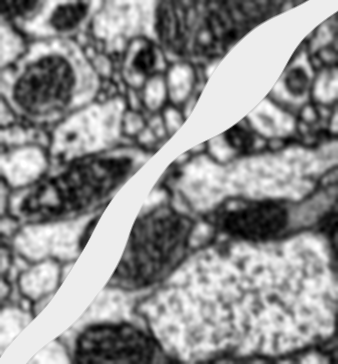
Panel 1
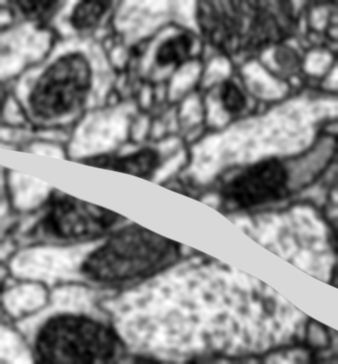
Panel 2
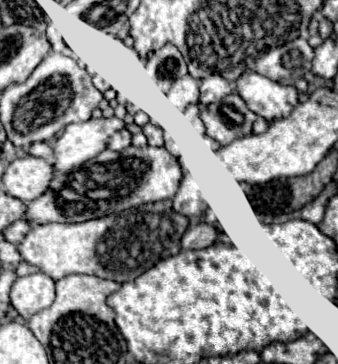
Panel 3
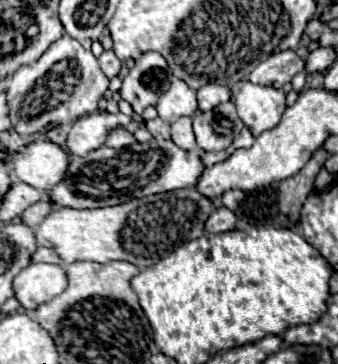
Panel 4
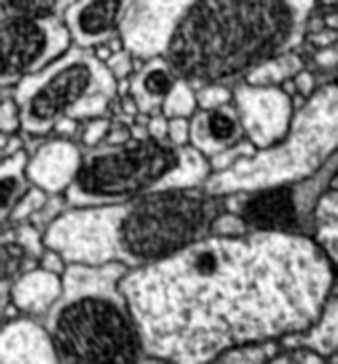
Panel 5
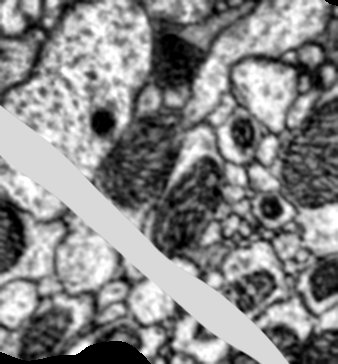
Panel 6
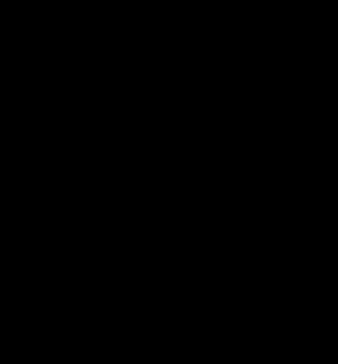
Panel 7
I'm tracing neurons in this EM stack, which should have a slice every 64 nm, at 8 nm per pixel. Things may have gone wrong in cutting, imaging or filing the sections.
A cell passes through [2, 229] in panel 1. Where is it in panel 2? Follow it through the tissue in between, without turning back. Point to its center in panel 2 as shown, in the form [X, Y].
[4, 250]

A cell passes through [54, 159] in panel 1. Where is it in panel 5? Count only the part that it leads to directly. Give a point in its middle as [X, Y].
[96, 131]

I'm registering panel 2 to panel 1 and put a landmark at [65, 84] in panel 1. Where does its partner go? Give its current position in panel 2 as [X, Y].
[79, 86]

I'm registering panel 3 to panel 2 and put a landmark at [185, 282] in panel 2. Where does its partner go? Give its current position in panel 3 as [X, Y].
[177, 279]

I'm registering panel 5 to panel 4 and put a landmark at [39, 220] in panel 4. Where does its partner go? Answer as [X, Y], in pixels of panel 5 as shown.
[38, 225]

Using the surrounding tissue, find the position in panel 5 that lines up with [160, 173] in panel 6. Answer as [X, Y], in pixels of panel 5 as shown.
[165, 199]

